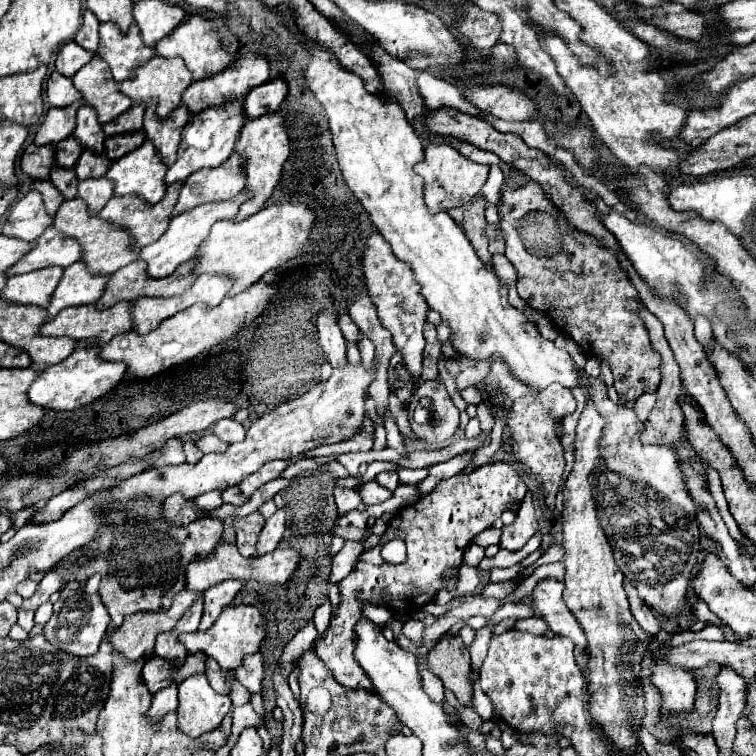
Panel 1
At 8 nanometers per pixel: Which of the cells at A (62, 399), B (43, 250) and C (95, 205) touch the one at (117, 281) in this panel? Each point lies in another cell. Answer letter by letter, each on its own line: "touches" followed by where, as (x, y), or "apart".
A: apart
B: apart
C: apart

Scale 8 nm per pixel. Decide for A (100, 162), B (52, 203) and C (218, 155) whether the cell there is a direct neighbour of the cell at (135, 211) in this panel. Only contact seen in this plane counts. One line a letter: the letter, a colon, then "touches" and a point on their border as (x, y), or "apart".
A: apart
B: apart
C: touches (175, 182)

